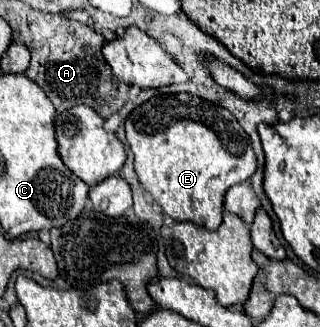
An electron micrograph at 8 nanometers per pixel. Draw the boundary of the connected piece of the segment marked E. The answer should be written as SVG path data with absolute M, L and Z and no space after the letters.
M158 95L132 111L126 119L126 139L134 151L134 167L142 187L154 201L176 221L192 221L210 231L218 229L224 213L224 195L232 185L250 179L258 167L250 139L240 123L224 107L210 103L198 95Z

